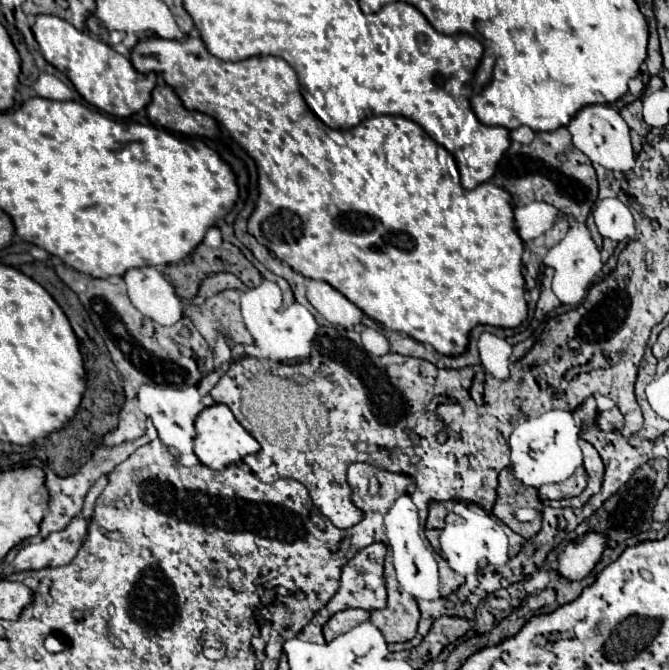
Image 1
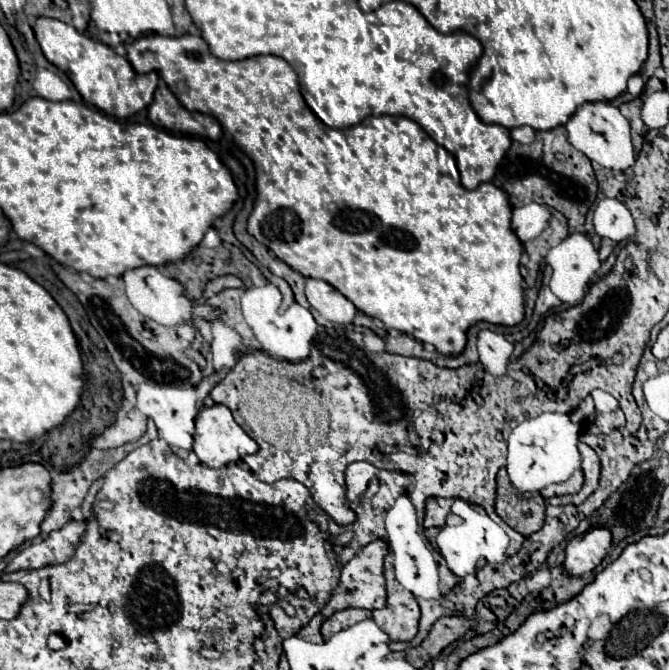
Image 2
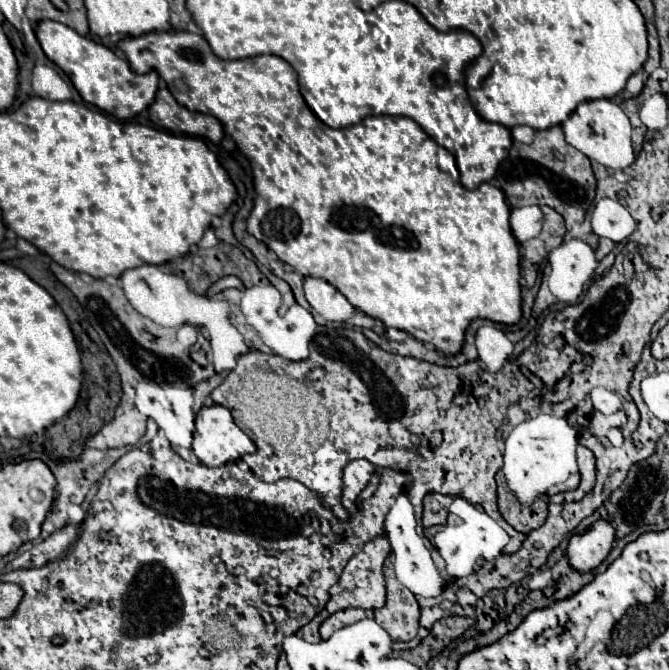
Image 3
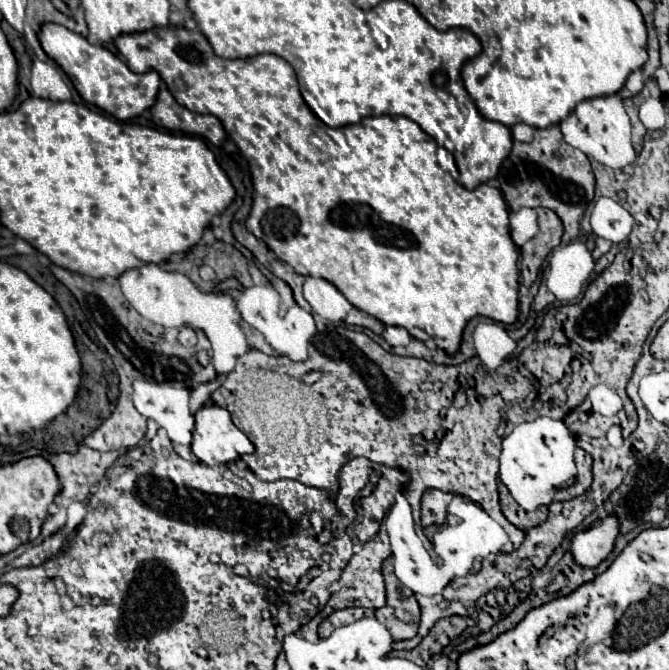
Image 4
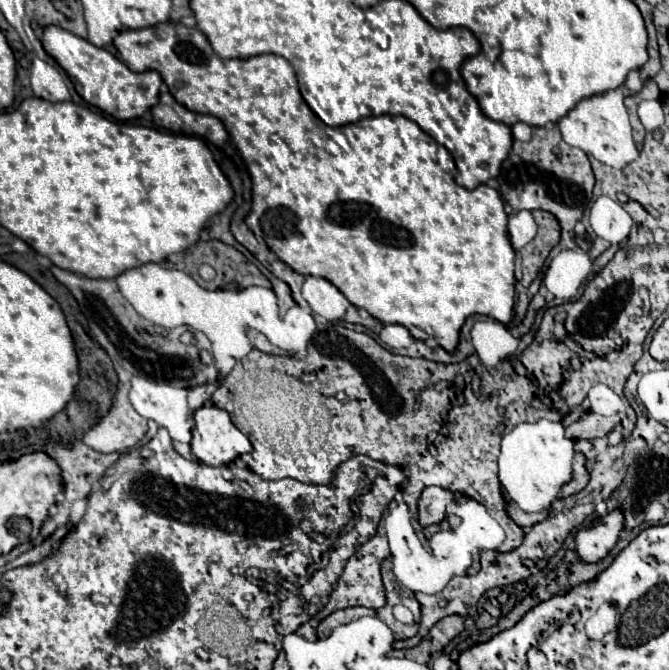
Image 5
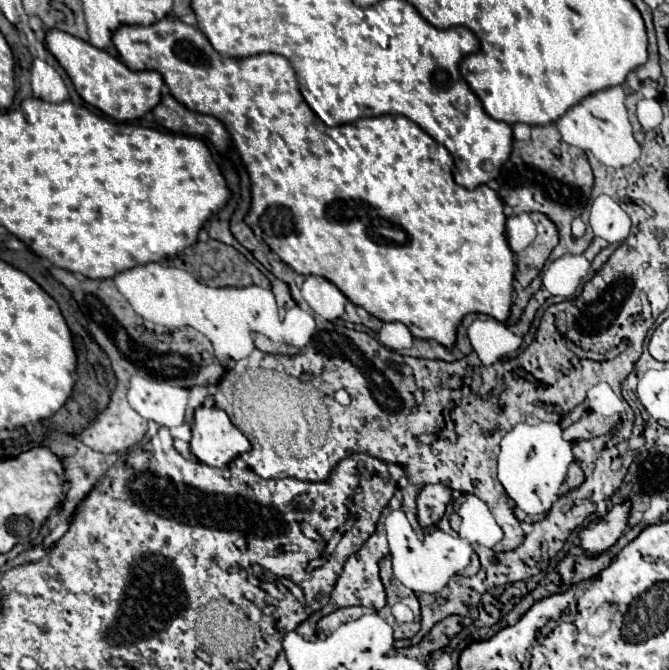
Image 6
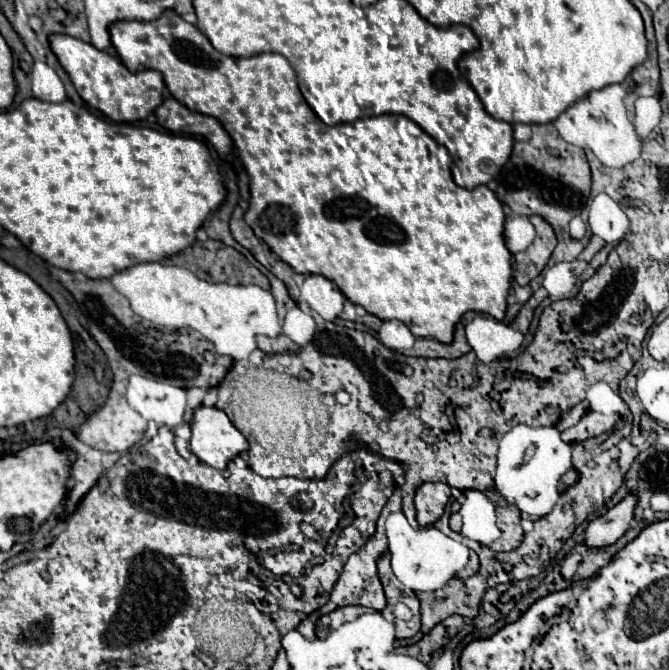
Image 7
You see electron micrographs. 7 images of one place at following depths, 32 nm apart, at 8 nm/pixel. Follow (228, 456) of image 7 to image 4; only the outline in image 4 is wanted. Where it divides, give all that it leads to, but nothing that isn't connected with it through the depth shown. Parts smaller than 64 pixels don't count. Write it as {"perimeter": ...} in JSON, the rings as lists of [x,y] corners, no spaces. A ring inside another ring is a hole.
{"perimeter":[[[214,404],[202,406],[196,412],[192,452],[206,466],[220,466],[254,452],[254,446],[248,436],[234,426],[230,412]]]}

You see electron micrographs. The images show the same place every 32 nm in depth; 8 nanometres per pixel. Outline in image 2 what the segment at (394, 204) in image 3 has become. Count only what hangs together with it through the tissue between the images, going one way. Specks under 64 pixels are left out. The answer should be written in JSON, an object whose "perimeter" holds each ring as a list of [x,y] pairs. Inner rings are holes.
{"perimeter":[[[152,34],[138,38],[134,44],[126,44],[128,60],[132,68],[140,74],[156,72],[164,78],[164,82],[170,86],[170,90],[176,94],[176,98],[188,108],[202,114],[214,116],[234,138],[234,142],[252,158],[256,168],[256,190],[258,198],[254,204],[254,210],[248,218],[248,234],[252,234],[260,244],[268,246],[280,260],[284,260],[290,268],[300,272],[306,278],[318,278],[332,284],[338,292],[342,292],[360,312],[364,312],[370,318],[378,318],[384,322],[384,326],[390,330],[404,332],[420,342],[432,344],[440,354],[456,356],[466,346],[466,332],[476,322],[490,322],[496,326],[516,326],[524,320],[524,288],[522,288],[522,274],[520,274],[520,256],[522,256],[522,242],[512,230],[512,206],[508,194],[486,182],[480,184],[476,190],[466,190],[460,183],[456,160],[450,152],[439,146],[410,118],[404,116],[374,116],[360,122],[358,126],[350,129],[336,130],[328,128],[304,102],[298,86],[298,76],[292,70],[292,66],[278,56],[254,56],[238,62],[226,62],[208,50],[206,42],[200,36],[184,34],[176,38]]]}

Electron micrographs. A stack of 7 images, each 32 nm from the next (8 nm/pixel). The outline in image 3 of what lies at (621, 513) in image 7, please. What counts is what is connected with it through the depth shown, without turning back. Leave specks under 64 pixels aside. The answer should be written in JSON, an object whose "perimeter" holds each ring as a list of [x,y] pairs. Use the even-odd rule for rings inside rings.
{"perimeter":[[[594,522],[588,532],[574,534],[570,538],[566,548],[568,564],[580,574],[590,572],[608,556],[612,542],[614,542],[612,528],[608,528],[608,524]]]}

